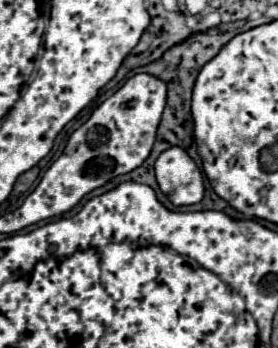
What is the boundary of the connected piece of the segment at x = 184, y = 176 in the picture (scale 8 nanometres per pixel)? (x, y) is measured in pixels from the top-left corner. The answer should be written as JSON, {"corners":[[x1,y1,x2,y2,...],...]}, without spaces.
{"corners":[[169,147,157,157,155,177,173,205,193,205,205,195,201,171,181,147]]}

